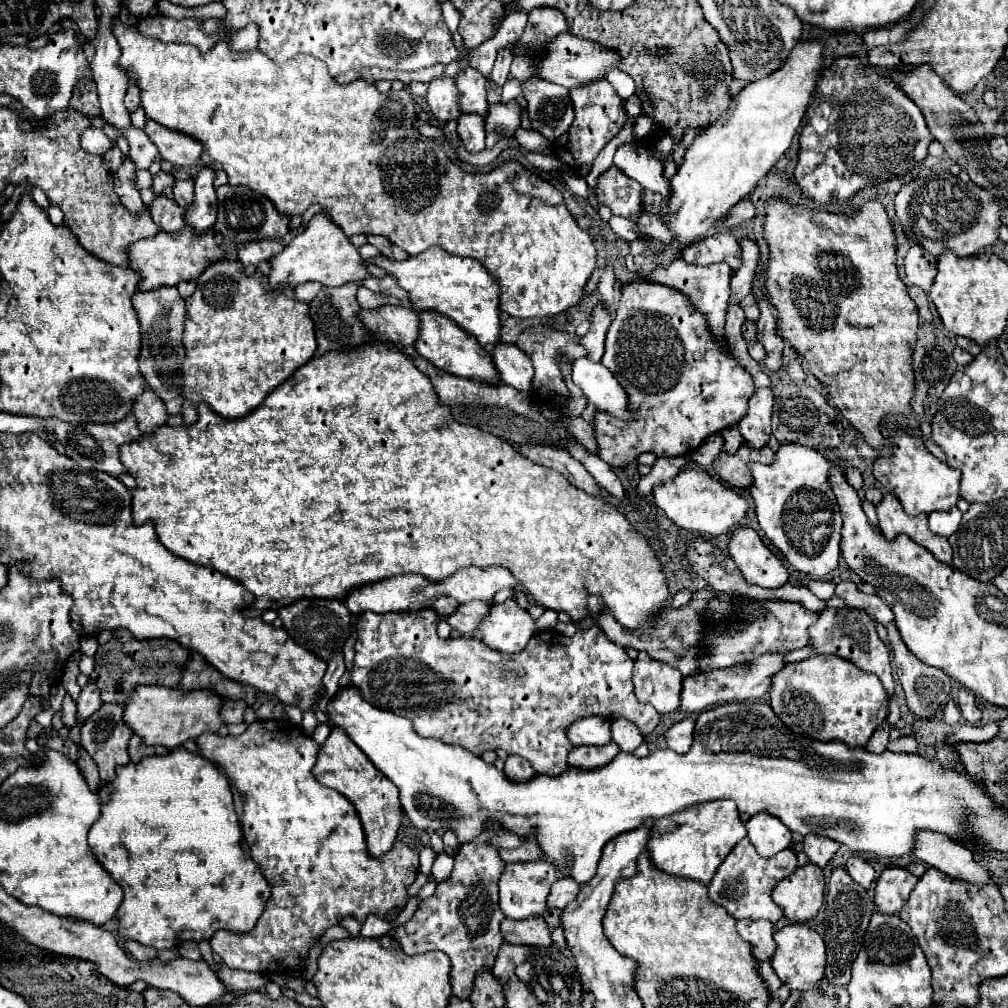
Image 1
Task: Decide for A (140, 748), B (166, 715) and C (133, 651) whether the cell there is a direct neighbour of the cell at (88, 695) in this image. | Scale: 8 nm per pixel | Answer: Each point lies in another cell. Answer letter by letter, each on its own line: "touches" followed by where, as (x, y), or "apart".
A: apart
B: apart
C: touches (99, 690)

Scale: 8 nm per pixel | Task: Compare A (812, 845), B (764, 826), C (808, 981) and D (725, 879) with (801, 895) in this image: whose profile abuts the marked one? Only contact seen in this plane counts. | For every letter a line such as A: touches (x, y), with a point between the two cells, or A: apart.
A: touches (816, 865)
B: apart
C: touches (800, 922)
D: touches (775, 887)

